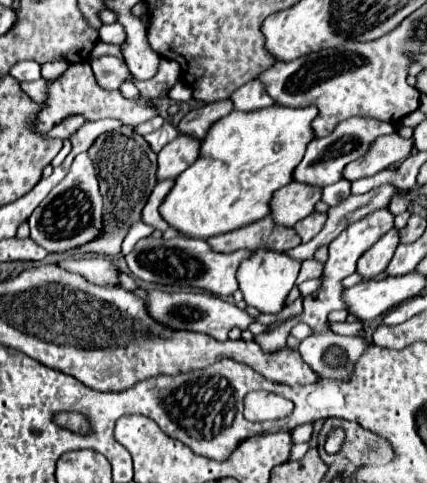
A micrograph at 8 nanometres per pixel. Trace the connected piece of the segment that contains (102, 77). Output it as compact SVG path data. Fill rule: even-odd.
M104 55L104 57L92 59L90 65L92 65L92 69L94 69L96 81L98 81L100 87L104 87L104 89L118 89L120 83L122 83L126 77L130 77L126 65L124 65L118 57L112 57L112 55Z

